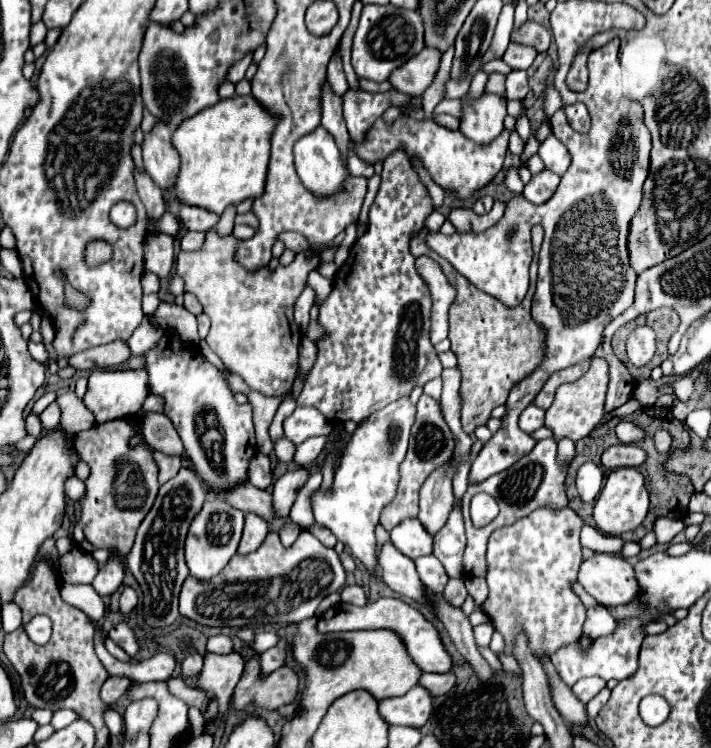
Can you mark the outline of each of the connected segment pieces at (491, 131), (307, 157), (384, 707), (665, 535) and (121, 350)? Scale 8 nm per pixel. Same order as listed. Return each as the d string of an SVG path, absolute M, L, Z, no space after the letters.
M482 95L464 107L460 131L474 143L492 143L504 131L506 99L498 95Z
M316 127L312 133L308 133L296 141L294 163L296 163L296 173L302 181L302 185L312 195L316 195L320 199L328 199L328 197L338 195L344 187L344 181L350 177L350 171L344 165L344 159L342 159L338 145L334 143L332 135L328 135L328 131L324 131L324 127Z
M418 685L402 697L388 697L380 701L380 715L388 725L424 727L432 715L432 695L428 689Z
M658 519L654 523L654 533L658 537L658 543L670 543L674 535L678 535L684 527L686 525L680 519Z
M116 339L108 345L98 345L92 349L86 349L82 353L72 355L72 359L68 359L68 363L76 369L106 369L106 367L114 367L114 365L122 365L130 359L130 347L126 341Z

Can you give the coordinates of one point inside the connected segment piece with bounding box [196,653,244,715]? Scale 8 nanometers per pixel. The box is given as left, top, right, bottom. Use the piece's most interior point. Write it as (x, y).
(221, 673)

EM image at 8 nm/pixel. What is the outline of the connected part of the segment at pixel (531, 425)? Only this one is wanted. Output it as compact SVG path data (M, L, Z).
M534 403L532 405L528 405L524 411L522 411L522 415L520 415L520 429L524 431L524 433L532 433L532 431L536 431L536 429L540 429L542 425L544 425L544 409L540 409L540 407L536 407Z

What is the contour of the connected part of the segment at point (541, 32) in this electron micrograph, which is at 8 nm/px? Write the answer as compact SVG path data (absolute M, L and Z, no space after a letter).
M526 21L522 27L514 27L510 33L512 43L536 43L538 51L548 51L550 39L550 31L546 31L542 25L534 21Z

